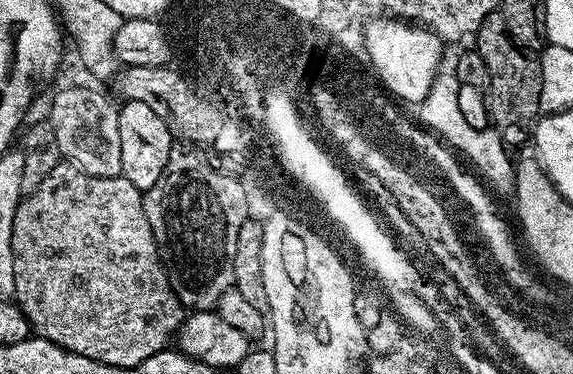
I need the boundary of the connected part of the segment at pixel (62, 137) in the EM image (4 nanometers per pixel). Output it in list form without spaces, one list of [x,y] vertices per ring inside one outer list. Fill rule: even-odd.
[[[75,85],[72,89],[63,89],[51,97],[51,116],[53,131],[57,135],[57,147],[68,162],[74,163],[94,177],[118,177],[123,172],[123,132],[119,126],[120,106],[114,105],[99,89],[86,89]]]

